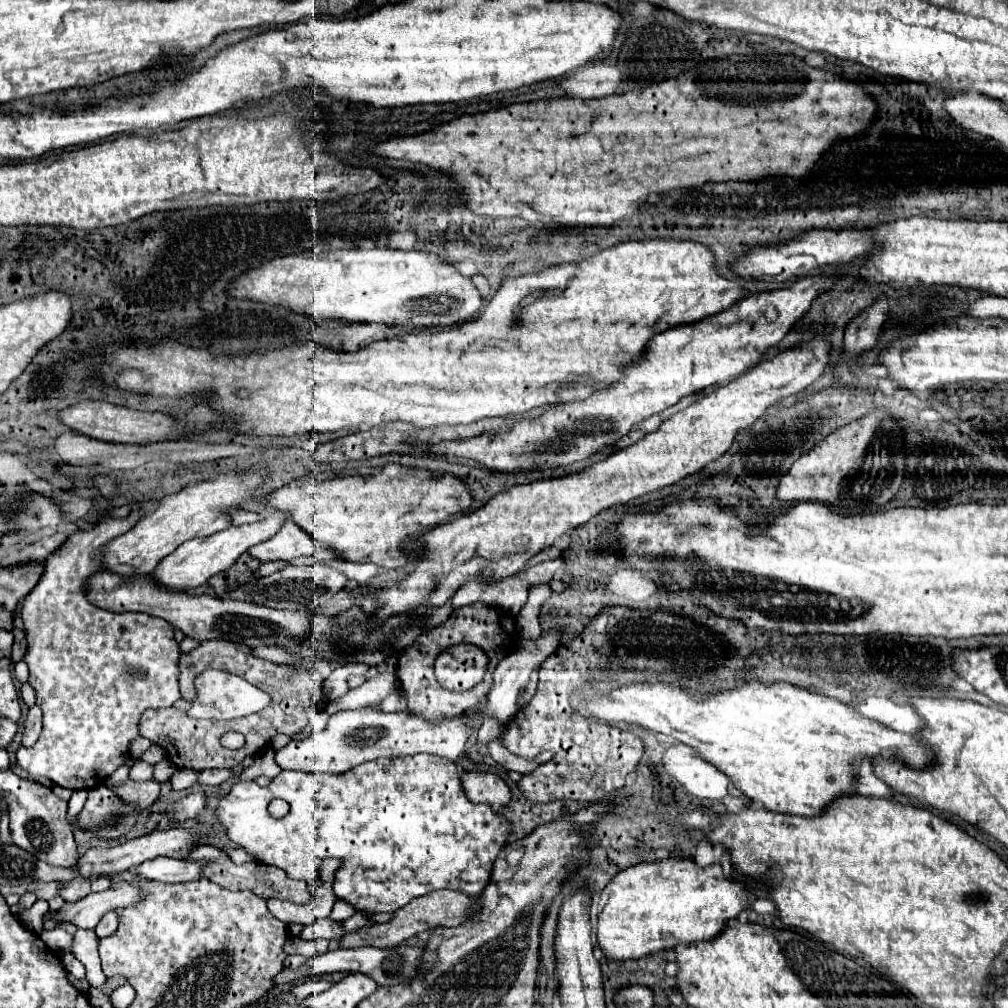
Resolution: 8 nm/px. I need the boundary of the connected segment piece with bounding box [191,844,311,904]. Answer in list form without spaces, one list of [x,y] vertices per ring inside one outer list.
[[[199,844],[197,850],[191,850],[191,862],[203,864],[201,878],[207,878],[227,890],[251,890],[253,894],[257,894],[265,900],[277,898],[277,900],[289,900],[295,904],[307,904],[311,900],[311,894],[309,894],[307,884],[303,880],[291,880],[283,870],[279,870],[275,866],[259,864],[255,860],[243,862],[243,864],[233,864],[225,852],[221,852],[215,846],[209,846],[209,844]]]

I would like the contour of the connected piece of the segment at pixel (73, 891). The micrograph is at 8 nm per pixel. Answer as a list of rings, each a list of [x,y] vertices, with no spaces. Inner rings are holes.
[[[73,878],[69,882],[61,882],[61,898],[67,902],[77,902],[85,898],[91,892],[91,880],[89,878]]]

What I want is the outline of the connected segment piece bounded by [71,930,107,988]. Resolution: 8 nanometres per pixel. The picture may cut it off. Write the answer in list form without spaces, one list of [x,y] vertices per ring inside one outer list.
[[[77,930],[73,936],[73,946],[71,946],[71,954],[85,966],[85,980],[93,986],[93,988],[101,988],[105,984],[105,974],[101,970],[101,960],[99,960],[99,952],[97,952],[97,942],[99,938],[95,932],[89,930]]]

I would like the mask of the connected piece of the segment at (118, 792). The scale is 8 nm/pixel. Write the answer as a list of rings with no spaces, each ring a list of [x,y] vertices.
[[[147,780],[147,782],[121,782],[111,786],[117,798],[123,802],[135,806],[135,810],[149,810],[149,806],[159,798],[159,782]]]

